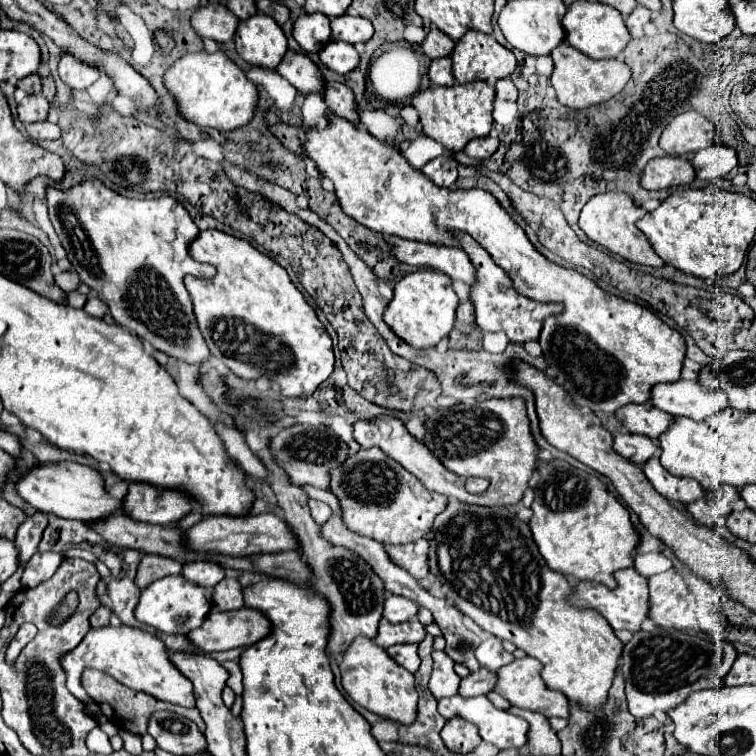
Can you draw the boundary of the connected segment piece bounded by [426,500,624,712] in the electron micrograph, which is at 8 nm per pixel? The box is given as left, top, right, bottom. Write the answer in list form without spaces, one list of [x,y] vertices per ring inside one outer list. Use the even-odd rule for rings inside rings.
[[[450,500],[446,510],[436,516],[434,528],[426,540],[430,542],[430,572],[436,576],[440,572],[446,598],[452,598],[462,614],[470,616],[482,630],[502,640],[510,640],[516,648],[540,660],[546,686],[562,692],[578,708],[596,712],[606,704],[624,644],[596,610],[578,610],[566,604],[564,596],[572,590],[572,584],[564,574],[548,568],[526,522],[502,508],[484,508]]]

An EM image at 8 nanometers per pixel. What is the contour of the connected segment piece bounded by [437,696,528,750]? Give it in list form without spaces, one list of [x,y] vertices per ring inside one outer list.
[[[452,696],[452,698],[444,698],[444,700],[438,702],[437,709],[446,720],[452,720],[452,718],[468,720],[470,724],[474,724],[478,728],[478,734],[482,736],[484,742],[494,744],[500,750],[504,750],[504,748],[522,748],[526,744],[528,722],[518,718],[518,716],[508,714],[506,710],[498,710],[496,706],[492,706],[492,702],[486,696],[472,696],[472,698]]]

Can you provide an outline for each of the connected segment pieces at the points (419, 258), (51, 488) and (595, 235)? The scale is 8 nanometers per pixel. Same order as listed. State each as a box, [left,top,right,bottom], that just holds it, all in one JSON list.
[[394,240,476,288],[14,462,122,524],[578,192,664,266]]

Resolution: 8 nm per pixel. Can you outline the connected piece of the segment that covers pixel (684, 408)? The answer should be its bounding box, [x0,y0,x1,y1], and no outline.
[650,380,728,420]

